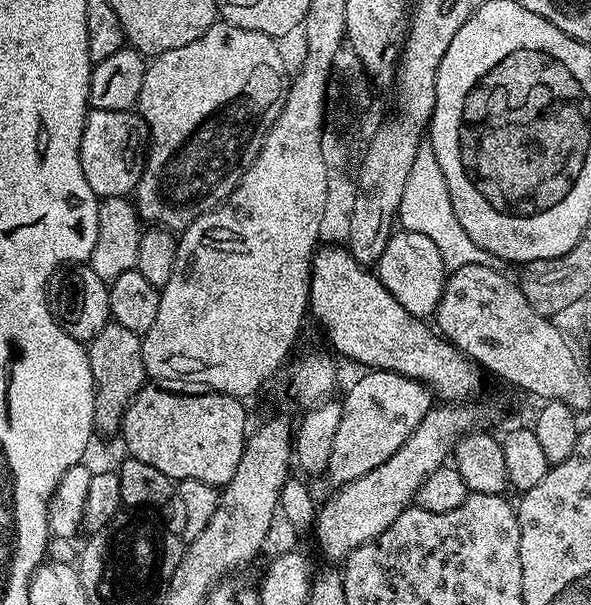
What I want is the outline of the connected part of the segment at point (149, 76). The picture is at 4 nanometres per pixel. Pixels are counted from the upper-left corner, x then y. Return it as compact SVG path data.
M217 22L210 25L201 36L194 38L194 42L186 42L186 46L178 46L178 50L166 50L159 53L153 59L156 61L153 64L151 61L145 67L144 77L142 78L142 90L140 91L140 99L138 101L138 115L148 123L150 139L144 161L144 169L140 175L139 182L136 184L134 193L137 213L145 225L155 226L161 230L186 229L190 226L190 222L194 222L212 208L216 208L231 194L234 186L238 186L242 174L246 174L250 162L254 162L258 150L262 150L262 142L266 138L270 126L274 126L274 122L282 110L284 99L288 93L290 71L288 72L287 66L284 65L284 56L280 53L280 48L276 44L279 43L273 37L262 34L258 30L246 30L233 24Z

